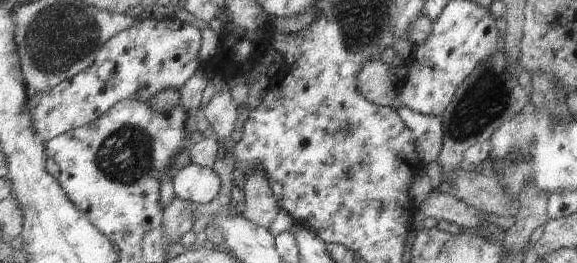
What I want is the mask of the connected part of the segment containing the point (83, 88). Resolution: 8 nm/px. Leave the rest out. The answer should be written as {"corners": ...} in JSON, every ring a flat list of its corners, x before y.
{"corners":[[176,17,161,20,145,18,136,21,132,28,123,30,120,34,116,34,114,38,108,40,98,52,94,64,84,72,79,72,72,78,60,82,56,88,52,88,44,94,36,94,30,97,28,106,30,106,30,114,32,114,36,140,46,146,52,138,98,120,122,100,130,98,130,100,149,102,162,90,168,90,168,88,179,90,202,67,202,45,202,31]]}

